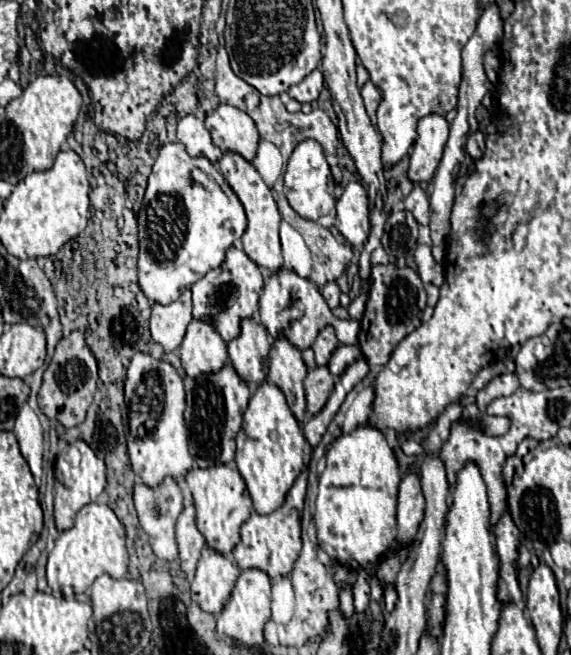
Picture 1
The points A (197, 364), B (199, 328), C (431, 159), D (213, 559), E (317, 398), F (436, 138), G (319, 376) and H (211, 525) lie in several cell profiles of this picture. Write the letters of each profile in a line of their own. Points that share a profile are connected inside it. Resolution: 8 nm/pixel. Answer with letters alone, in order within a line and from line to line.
A B
C F
D
E G
H

